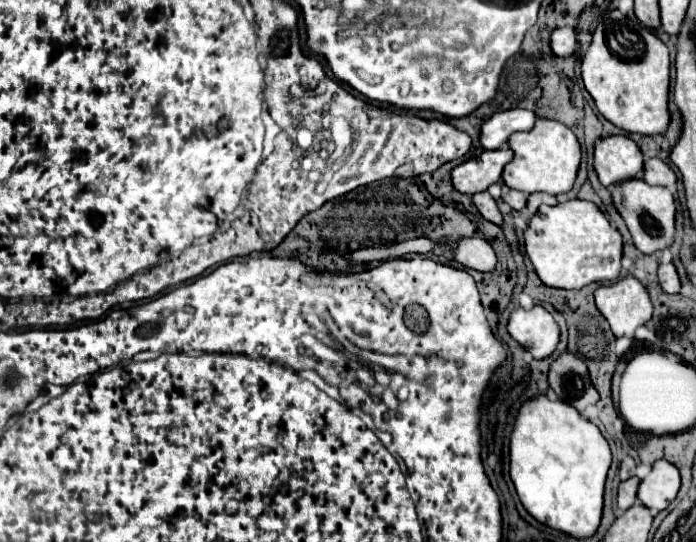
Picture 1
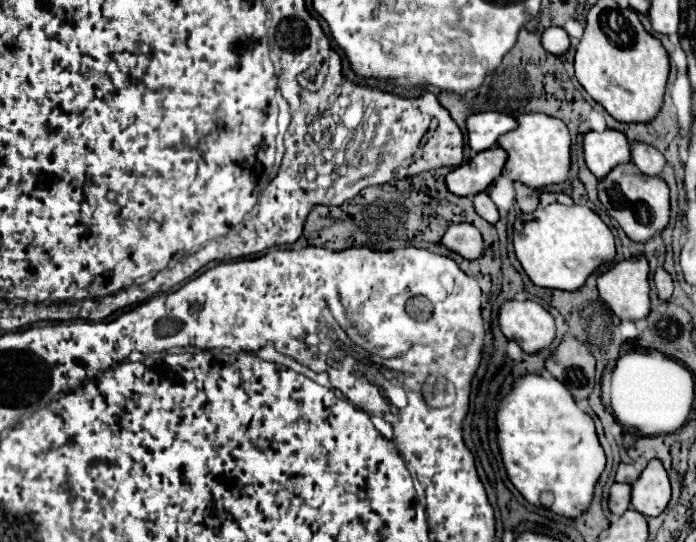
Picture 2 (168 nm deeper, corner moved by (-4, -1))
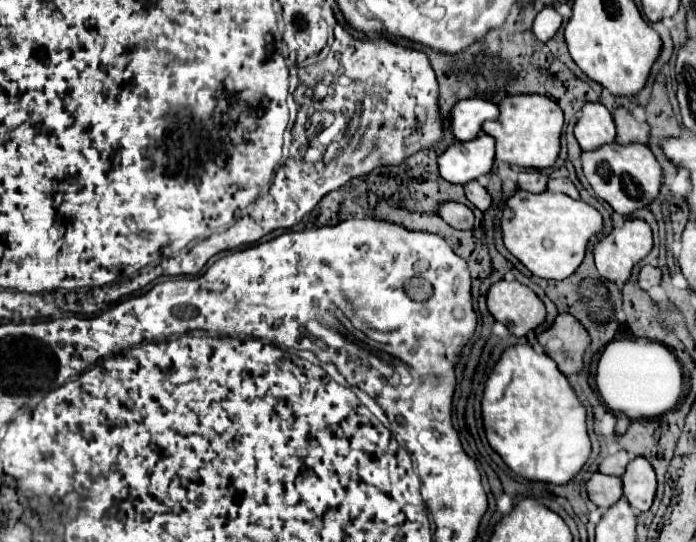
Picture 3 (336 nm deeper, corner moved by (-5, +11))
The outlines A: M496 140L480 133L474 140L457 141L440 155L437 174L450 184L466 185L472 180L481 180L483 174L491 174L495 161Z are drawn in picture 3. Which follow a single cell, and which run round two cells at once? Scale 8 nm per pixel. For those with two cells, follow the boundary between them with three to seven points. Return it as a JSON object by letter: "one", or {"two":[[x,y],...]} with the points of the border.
{"A":"one"}

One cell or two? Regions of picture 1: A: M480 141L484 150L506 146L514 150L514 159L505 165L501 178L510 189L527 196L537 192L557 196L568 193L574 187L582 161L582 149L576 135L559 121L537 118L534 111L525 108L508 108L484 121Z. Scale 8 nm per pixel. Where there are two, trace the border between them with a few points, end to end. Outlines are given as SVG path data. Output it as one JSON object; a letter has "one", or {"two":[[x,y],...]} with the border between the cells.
{"A":{"two":[[537,118],[529,130],[514,132],[507,140],[509,145]]}}

